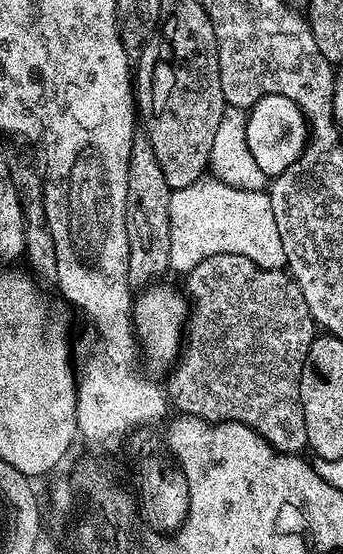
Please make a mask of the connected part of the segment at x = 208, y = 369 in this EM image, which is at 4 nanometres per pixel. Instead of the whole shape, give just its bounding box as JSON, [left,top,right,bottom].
[166,253,318,455]

